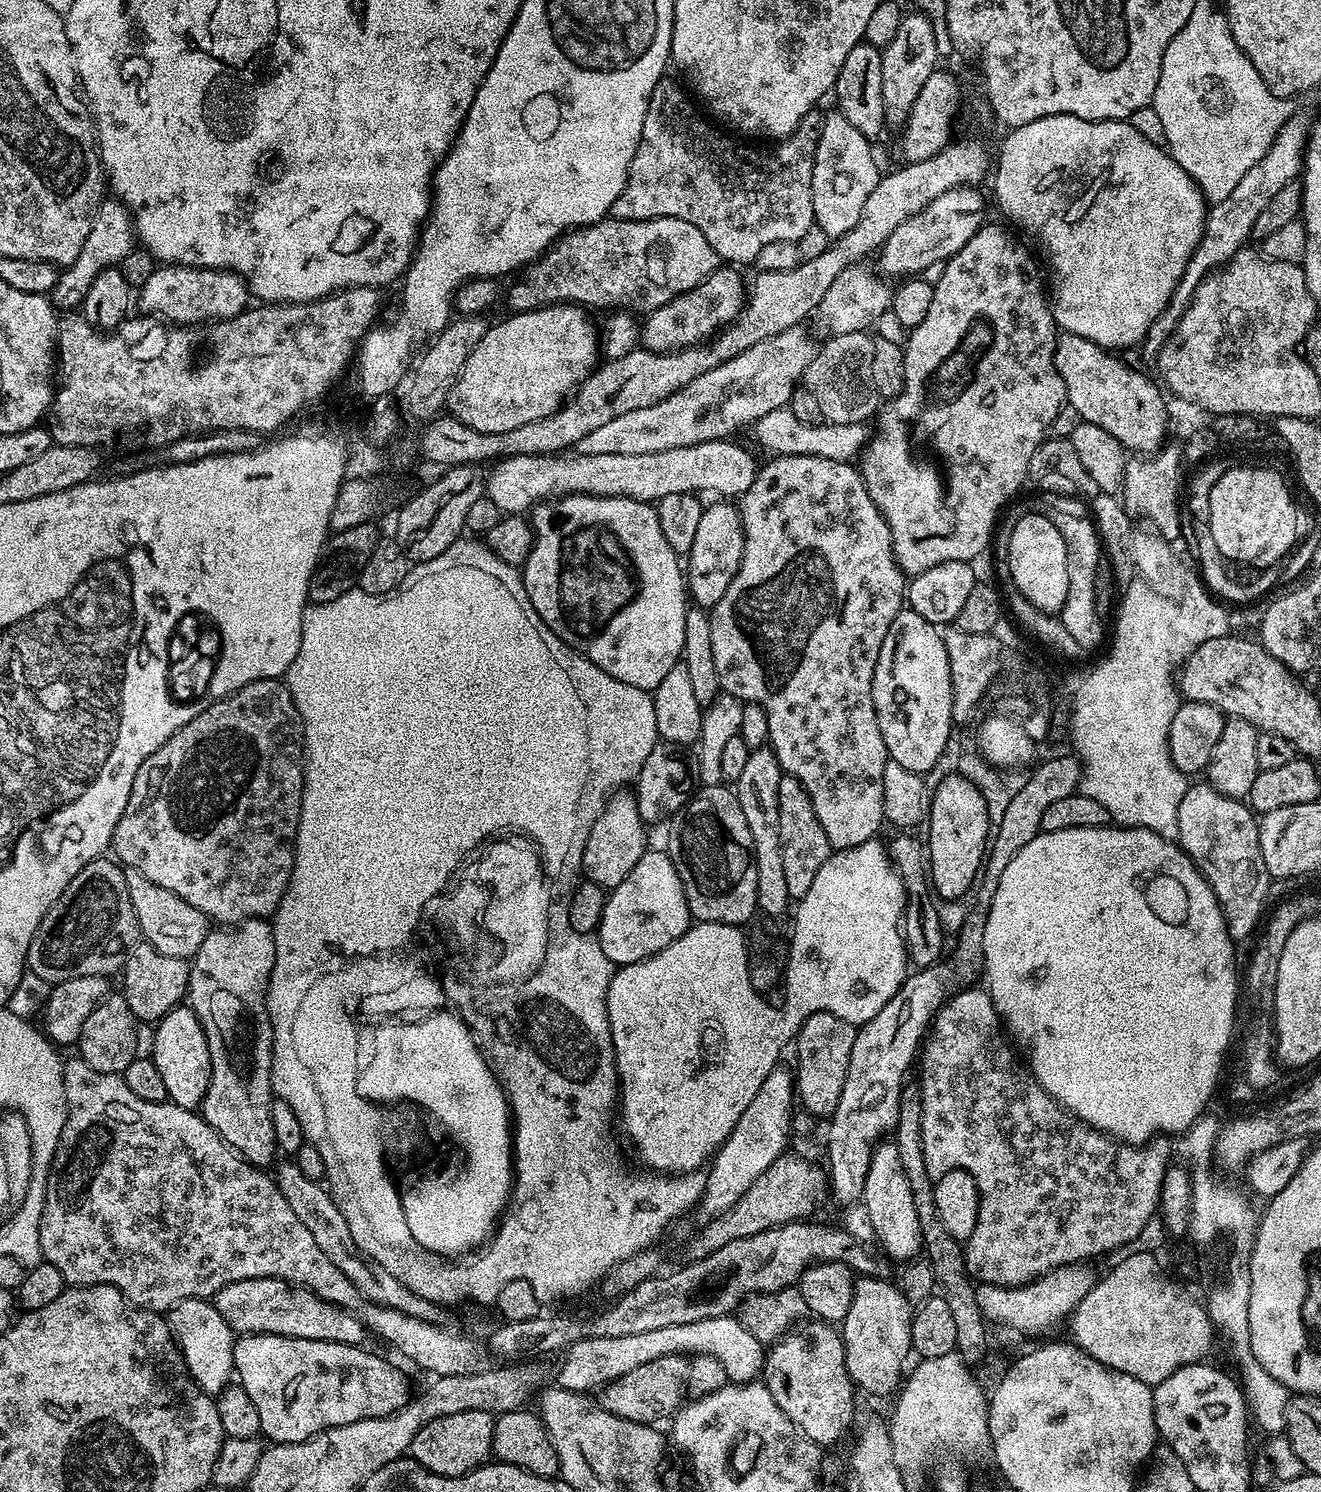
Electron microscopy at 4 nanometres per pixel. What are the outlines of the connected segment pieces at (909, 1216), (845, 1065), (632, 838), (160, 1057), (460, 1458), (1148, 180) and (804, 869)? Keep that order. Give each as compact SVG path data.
M881 1142L873 1150L864 1183L862 1203L870 1214L870 1222L874 1222L878 1244L881 1244L896 1262L907 1262L921 1255L922 1241L917 1211L914 1210L913 1195L909 1183L906 1182L906 1173L902 1170L898 1146L895 1143Z
M819 1012L810 1014L795 1035L794 1079L799 1105L803 1105L803 1111L811 1117L831 1118L838 1106L838 1098L842 1098L842 1085L850 1066L850 1050L854 1050L856 1028L850 1022L842 1022L842 1018L834 1018L834 1014Z
M617 790L608 797L599 818L590 830L590 838L586 838L583 871L588 872L587 879L605 890L617 888L634 870L638 858L649 847L648 832L644 829L644 820L640 817L640 804L628 793L628 790Z
M191 1007L172 1008L158 1021L154 1031L156 1037L150 1059L162 1073L162 1082L166 1086L168 1100L183 1108L199 1109L203 1105L206 1090L210 1086L212 1063L206 1034L198 1018L192 1013Z
M465 1410L463 1414L434 1418L434 1422L422 1426L422 1430L414 1434L410 1449L411 1459L417 1460L426 1470L439 1476L464 1476L481 1464L489 1463L495 1425L493 1413L482 1410Z
M1047 116L1034 122L1026 122L1026 126L1018 126L1007 133L1008 137L1000 144L1000 157L994 160L994 176L996 172L996 200L1000 208L1016 220L1020 228L1025 228L1040 243L1042 251L1048 255L1048 268L1052 271L1050 280L1050 303L1052 316L1056 319L1057 329L1078 334L1082 338L1090 338L1098 346L1109 350L1128 348L1147 337L1150 326L1164 313L1174 290L1186 266L1192 251L1204 233L1206 201L1200 188L1192 181L1190 174L1174 162L1174 158L1159 143L1147 140L1128 120L1087 120L1077 116Z
M781 775L778 782L778 838L782 838L782 871L786 877L786 890L793 901L800 901L810 890L822 862L832 855L834 849L826 838L826 830L822 830L822 822L818 822L818 814L814 814L814 802L810 802L810 794L798 782L798 778Z

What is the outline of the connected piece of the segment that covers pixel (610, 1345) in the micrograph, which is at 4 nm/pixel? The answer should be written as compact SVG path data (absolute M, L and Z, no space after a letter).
M735 1315L708 1317L698 1322L686 1322L682 1326L666 1326L659 1330L646 1330L646 1334L626 1334L626 1338L586 1338L569 1345L563 1353L564 1361L556 1372L555 1383L571 1392L595 1393L612 1380L621 1380L630 1370L654 1358L666 1358L666 1354L695 1354L712 1356L722 1362L729 1381L747 1384L755 1381L764 1371L765 1357L756 1356L758 1343L753 1334Z

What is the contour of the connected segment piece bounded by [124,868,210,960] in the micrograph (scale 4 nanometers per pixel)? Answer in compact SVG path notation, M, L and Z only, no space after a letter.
M124 868L124 877L126 890L130 890L130 902L134 906L134 914L138 918L141 937L150 946L154 946L154 950L170 954L170 958L188 960L195 956L198 946L206 942L210 931L208 916L202 914L202 910L190 906L190 902L178 898L174 890L166 890L150 882L150 878L138 874L138 870Z

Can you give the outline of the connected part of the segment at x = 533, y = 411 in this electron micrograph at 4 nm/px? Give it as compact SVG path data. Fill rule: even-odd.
M552 304L548 308L539 308L538 310L530 310L529 312L518 312L509 315L509 320L504 320L501 324L493 323L488 329L488 333L482 338L482 342L478 342L478 346L474 346L474 350L470 354L470 358L466 358L466 366L462 370L462 374L458 378L458 382L450 390L448 395L447 411L458 422L462 422L470 428L470 430L478 430L482 434L502 434L510 430L518 430L518 426L526 426L526 422L538 422L542 418L546 418L550 414L554 414L576 391L577 387L584 383L589 376L592 375L597 367L596 352L598 356L598 328L592 325L592 320L587 316L583 307L574 304Z

